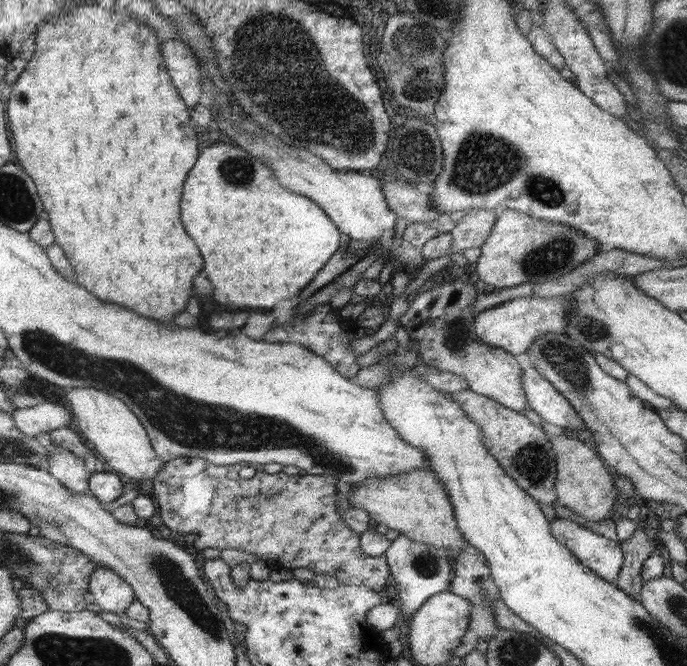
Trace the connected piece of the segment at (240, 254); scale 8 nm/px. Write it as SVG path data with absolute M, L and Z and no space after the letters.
M215 142L202 149L197 160L197 166L193 166L187 174L185 180L185 198L181 198L181 222L185 222L185 232L191 236L191 240L195 242L195 246L199 248L201 254L205 254L205 274L207 280L211 282L213 288L213 298L219 304L235 304L235 306L245 306L245 308L265 308L270 309L277 300L283 298L291 298L297 296L301 292L301 288L323 268L325 260L335 252L335 248L339 246L339 236L341 231L335 223L318 207L311 199L307 199L303 195L291 194L291 191L285 190L276 181L272 170L255 155L247 154L244 150L234 144Z

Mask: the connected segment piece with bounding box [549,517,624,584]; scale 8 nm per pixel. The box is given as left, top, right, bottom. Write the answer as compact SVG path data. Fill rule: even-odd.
M556 517L550 522L549 530L557 542L563 544L581 564L604 582L613 584L619 577L624 552L621 552L615 540L607 540L574 521Z

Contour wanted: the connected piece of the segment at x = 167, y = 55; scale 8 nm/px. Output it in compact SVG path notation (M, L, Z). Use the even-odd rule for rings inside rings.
M167 39L160 43L160 51L173 86L191 109L202 102L201 83L195 58L185 45L179 39Z

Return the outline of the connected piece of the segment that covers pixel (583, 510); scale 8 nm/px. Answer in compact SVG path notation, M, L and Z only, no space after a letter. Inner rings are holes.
M562 434L546 437L556 455L557 480L555 481L555 491L557 502L586 520L597 522L597 520L609 518L611 506L614 506L614 480L611 480L607 470L603 468L601 460L595 454L595 449L589 450L587 446L583 446L580 438L567 438Z

